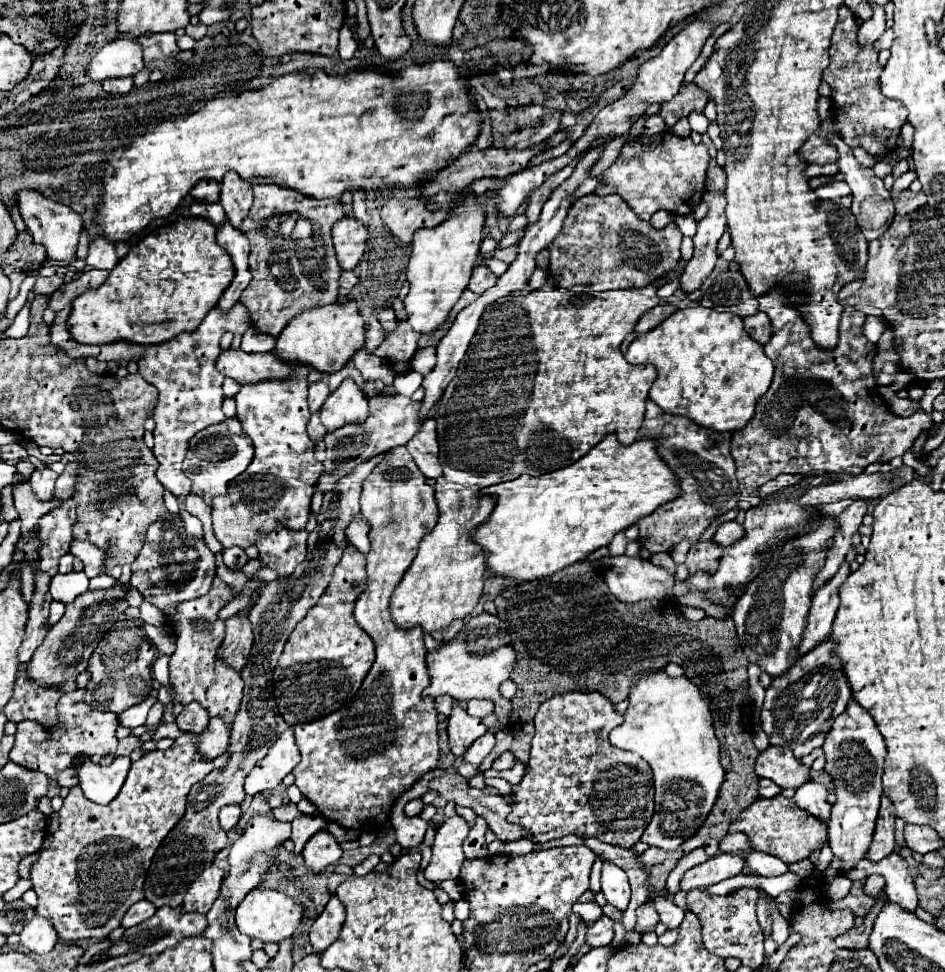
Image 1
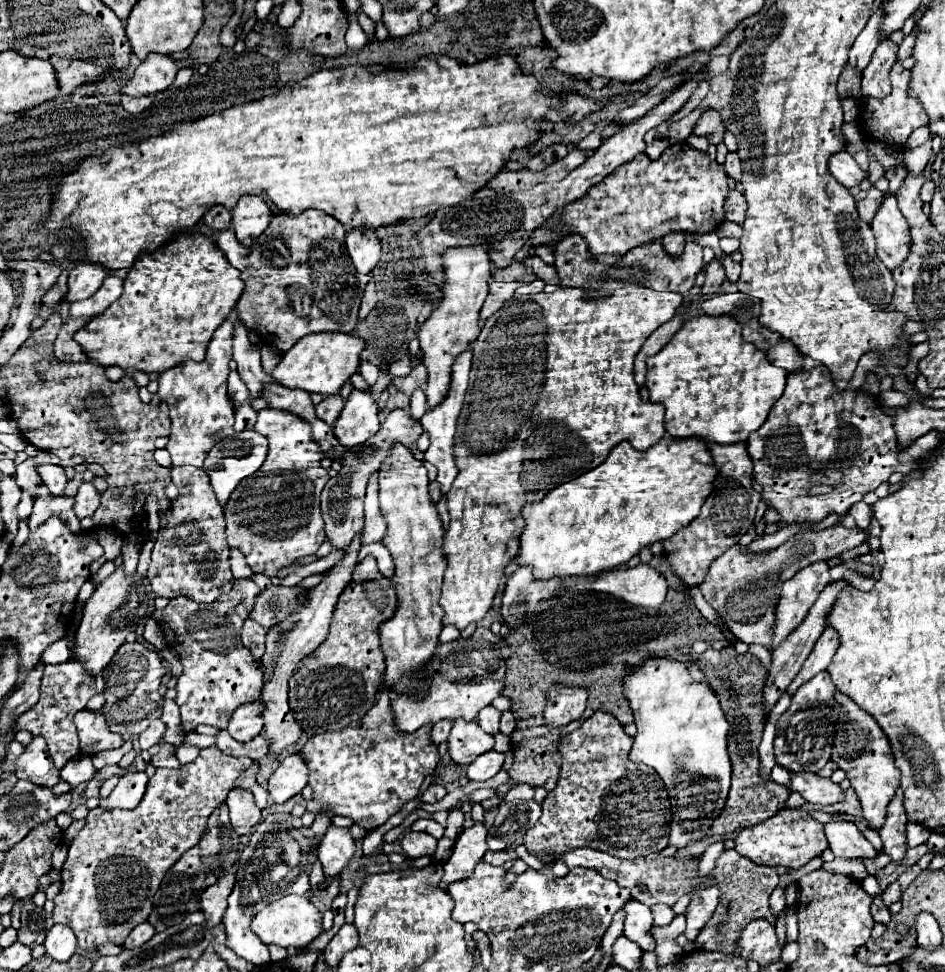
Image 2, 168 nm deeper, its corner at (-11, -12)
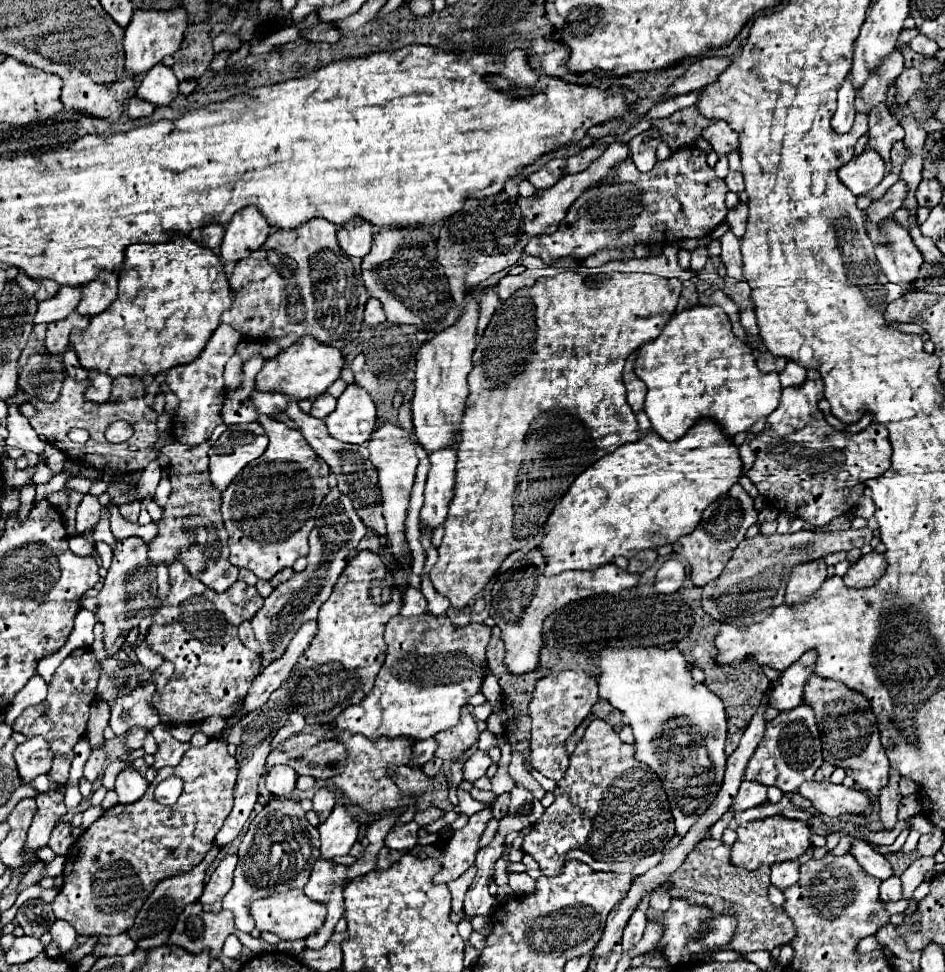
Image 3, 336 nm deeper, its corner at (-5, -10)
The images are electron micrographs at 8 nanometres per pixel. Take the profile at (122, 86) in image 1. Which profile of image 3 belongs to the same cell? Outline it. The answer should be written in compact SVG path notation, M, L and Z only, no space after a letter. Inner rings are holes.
M131 98L129 102L127 102L127 114L129 114L129 118L143 118L143 116L151 116L155 112L155 106L153 104L149 104L149 102L145 102L145 100L141 100L141 98Z

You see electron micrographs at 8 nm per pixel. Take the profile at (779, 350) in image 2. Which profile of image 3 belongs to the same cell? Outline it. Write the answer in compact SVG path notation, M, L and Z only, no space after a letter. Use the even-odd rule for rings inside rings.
M787 362L787 366L785 366L785 370L779 374L779 380L781 380L781 386L783 388L789 388L789 386L801 386L803 384L803 380L805 380L805 374L807 374L807 370L803 368L803 366L799 366L799 364L795 364L795 362Z

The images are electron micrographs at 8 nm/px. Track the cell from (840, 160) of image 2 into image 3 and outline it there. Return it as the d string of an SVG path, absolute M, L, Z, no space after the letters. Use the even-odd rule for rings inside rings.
M867 148L863 154L857 156L857 160L851 160L843 168L839 168L839 180L855 194L855 196L865 196L873 188L881 184L885 176L885 164L883 158Z

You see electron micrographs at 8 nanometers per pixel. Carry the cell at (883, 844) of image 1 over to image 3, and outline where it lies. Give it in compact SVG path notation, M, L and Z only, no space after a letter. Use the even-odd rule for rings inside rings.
M891 770L889 772L889 784L879 792L879 816L881 816L881 822L887 830L891 830L897 822L897 806L901 800L901 794L897 788L899 778L901 778L899 772Z

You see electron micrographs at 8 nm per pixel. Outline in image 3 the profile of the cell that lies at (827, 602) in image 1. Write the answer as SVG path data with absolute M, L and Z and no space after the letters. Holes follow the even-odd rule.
M805 652L795 664L791 664L789 670L785 670L781 678L773 684L769 706L777 708L779 712L797 708L803 702L803 686L807 678L813 674L813 666L815 666L815 652Z

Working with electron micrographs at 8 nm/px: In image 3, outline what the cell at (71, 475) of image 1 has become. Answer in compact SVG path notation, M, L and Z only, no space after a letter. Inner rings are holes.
M85 494L83 502L77 508L77 532L85 534L85 532L93 532L97 522L101 520L101 504L95 496Z

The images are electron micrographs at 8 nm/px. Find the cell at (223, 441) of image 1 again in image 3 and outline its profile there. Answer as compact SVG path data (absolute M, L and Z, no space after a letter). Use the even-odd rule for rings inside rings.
M259 422L229 426L209 450L209 476L217 490L225 490L231 480L267 448L267 434Z

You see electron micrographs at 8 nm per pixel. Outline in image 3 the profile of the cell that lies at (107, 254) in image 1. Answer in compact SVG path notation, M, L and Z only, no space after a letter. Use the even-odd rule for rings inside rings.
M61 286L53 298L39 302L39 310L35 314L35 324L41 324L41 322L49 324L49 322L63 320L77 308L79 298L81 298L81 288Z

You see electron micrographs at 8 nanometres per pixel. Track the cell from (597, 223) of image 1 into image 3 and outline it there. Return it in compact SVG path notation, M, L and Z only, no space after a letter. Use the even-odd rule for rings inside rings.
M705 246L695 248L693 254L691 254L691 270L703 270L707 258L709 258L709 252L707 252Z

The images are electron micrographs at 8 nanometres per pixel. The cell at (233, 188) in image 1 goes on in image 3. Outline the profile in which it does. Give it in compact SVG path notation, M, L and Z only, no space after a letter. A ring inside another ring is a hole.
M243 208L233 216L233 220L225 226L225 238L221 244L221 256L227 262L237 264L247 258L253 250L261 248L273 228L261 216L257 208Z

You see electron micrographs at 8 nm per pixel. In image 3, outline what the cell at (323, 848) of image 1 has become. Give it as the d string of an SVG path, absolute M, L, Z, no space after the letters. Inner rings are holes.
M339 800L331 816L319 826L319 834L321 834L321 856L325 860L345 856L357 842L359 820L355 820L355 816L347 812L345 804Z

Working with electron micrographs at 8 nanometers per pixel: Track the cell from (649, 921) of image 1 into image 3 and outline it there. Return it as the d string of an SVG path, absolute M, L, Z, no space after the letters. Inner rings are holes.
M665 884L663 888L659 886L657 890L651 892L651 900L649 900L649 906L655 908L655 910L667 910L669 908L669 902L671 902L671 892L669 892L669 884Z

